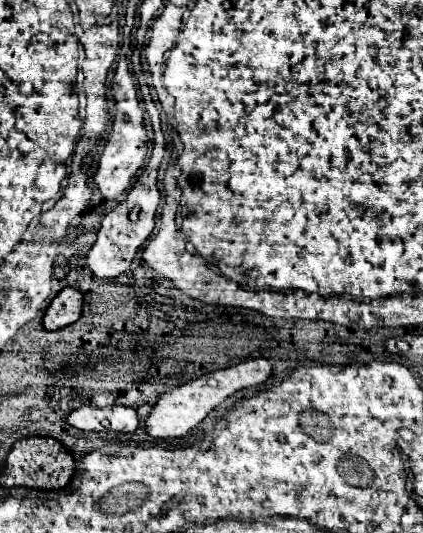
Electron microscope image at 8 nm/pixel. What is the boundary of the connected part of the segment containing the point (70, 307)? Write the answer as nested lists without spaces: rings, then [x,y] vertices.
[[[65,287],[47,307],[43,317],[43,329],[55,331],[75,323],[81,317],[81,307],[83,307],[83,295],[73,287]]]

